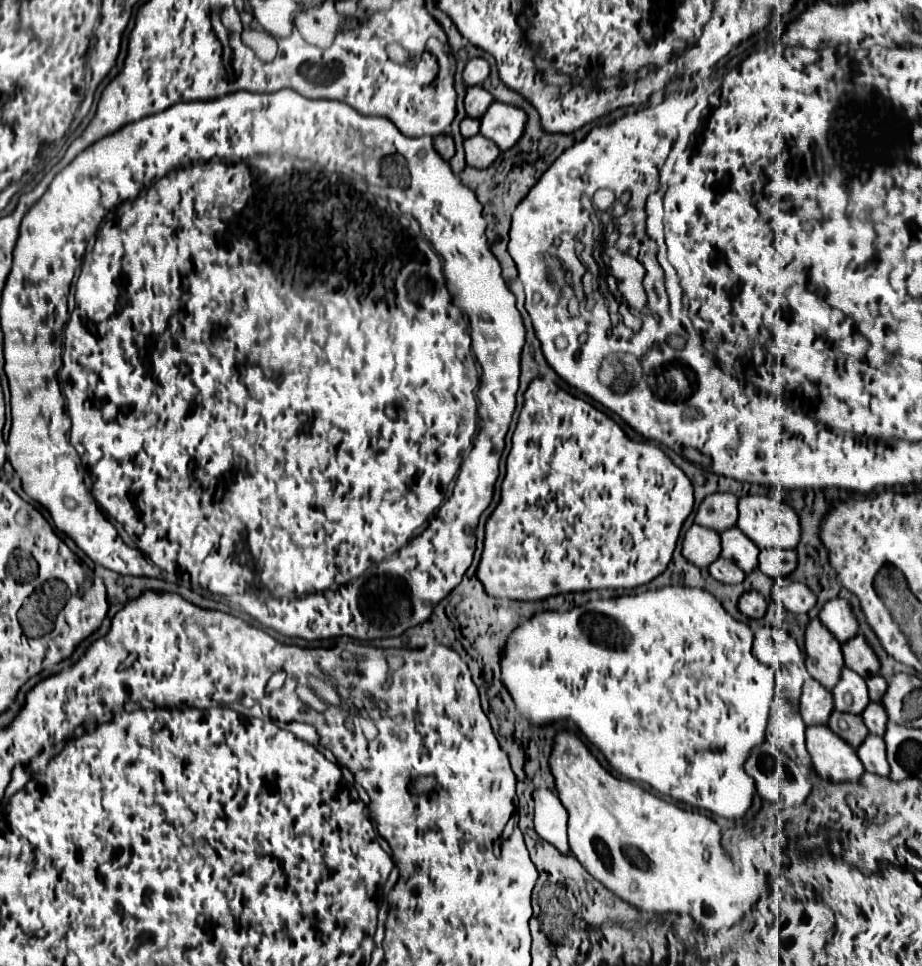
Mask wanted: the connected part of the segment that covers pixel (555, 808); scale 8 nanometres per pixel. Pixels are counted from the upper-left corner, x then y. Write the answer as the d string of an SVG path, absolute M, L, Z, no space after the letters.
M537 790L535 798L535 830L537 834L553 844L563 856L567 856L569 840L567 840L567 810L559 802L557 794L551 790Z

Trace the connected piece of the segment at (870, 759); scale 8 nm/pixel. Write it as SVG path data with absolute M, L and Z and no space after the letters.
M869 734L869 738L865 738L865 742L857 748L861 762L865 762L865 770L867 772L875 772L879 776L889 776L891 768L887 762L887 744L883 740L883 736L877 734Z

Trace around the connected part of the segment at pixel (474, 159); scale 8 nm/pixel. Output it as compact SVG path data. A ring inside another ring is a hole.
M481 134L465 140L465 158L473 168L489 168L499 158L499 154L501 150L497 148L497 144Z

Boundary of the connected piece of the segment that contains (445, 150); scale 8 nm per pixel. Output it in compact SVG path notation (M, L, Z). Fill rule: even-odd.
M437 136L435 138L435 148L437 148L437 152L445 160L451 160L453 154L455 154L455 144L453 144L453 138L451 136Z

